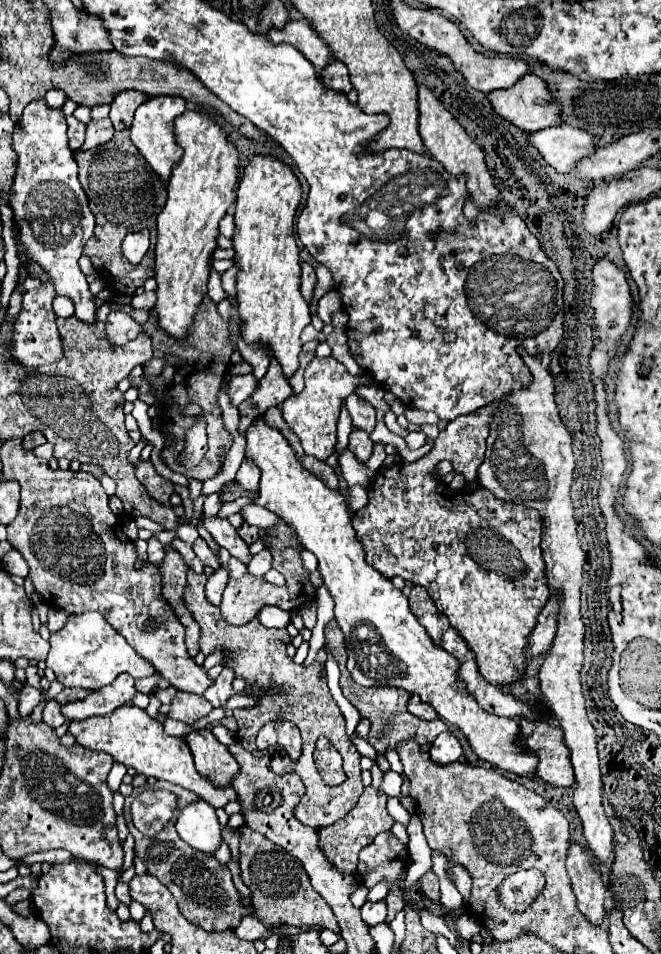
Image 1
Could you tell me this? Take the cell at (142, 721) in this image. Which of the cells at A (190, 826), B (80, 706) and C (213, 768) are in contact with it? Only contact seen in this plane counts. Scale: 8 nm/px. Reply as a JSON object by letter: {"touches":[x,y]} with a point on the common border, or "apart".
{"A":{"touches":[208,803]},"B":{"touches":[102,715]},"C":{"touches":[197,768]}}

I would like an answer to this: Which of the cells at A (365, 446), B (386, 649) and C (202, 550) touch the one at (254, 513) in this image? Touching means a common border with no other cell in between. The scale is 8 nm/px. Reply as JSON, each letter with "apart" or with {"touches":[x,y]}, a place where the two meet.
{"A":"apart","B":{"touches":[267,509]},"C":"apart"}

